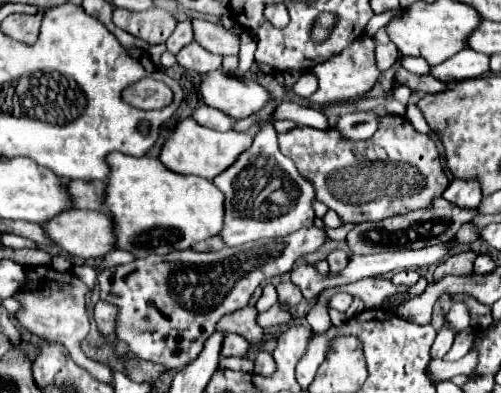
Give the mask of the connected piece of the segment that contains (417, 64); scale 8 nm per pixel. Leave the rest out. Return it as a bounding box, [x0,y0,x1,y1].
[402,56,430,74]

